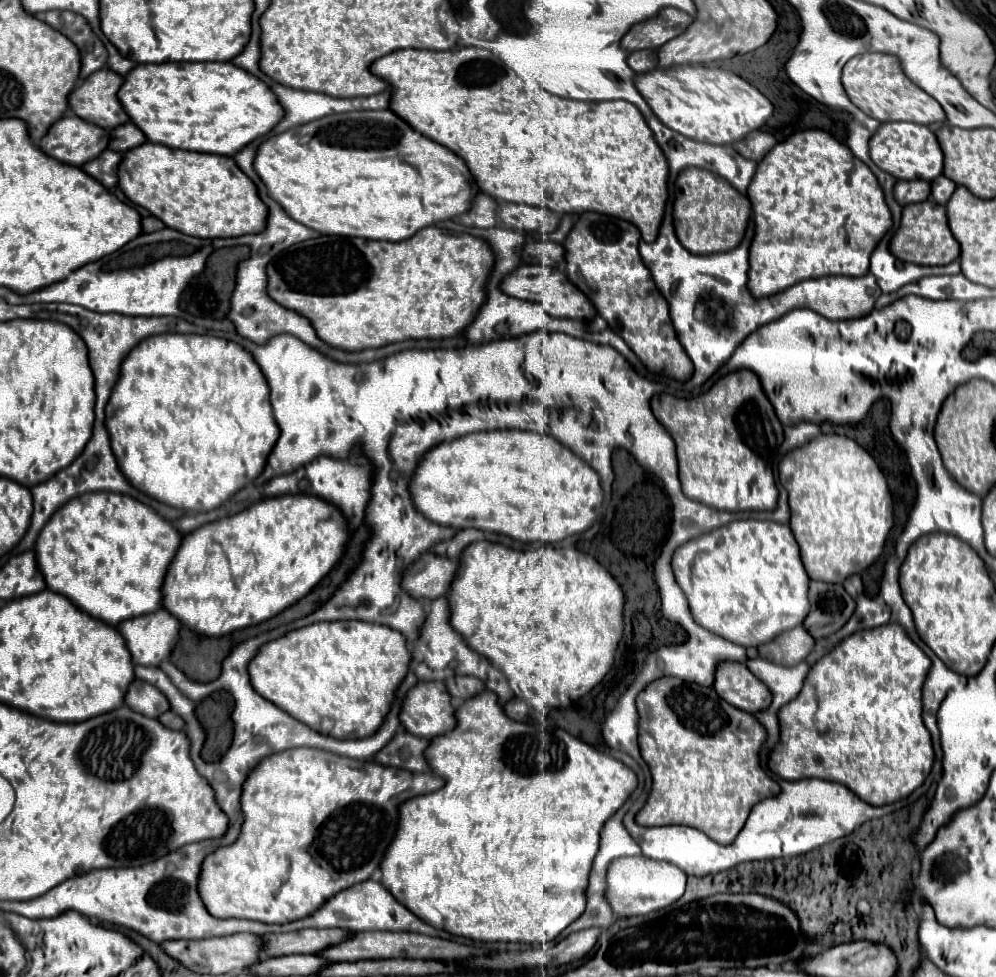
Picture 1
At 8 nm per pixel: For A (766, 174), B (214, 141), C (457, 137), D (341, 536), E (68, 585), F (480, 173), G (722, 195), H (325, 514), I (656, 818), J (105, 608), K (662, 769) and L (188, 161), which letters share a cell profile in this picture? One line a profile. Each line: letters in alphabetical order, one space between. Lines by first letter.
A
B
C F
D H
E J
G
I K
L

